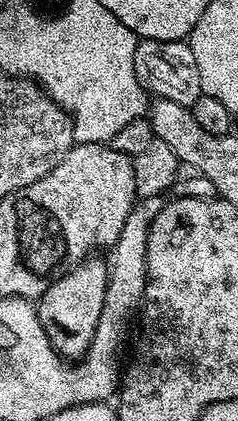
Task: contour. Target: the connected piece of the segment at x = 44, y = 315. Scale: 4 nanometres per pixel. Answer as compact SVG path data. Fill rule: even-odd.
M101 257L84 259L77 267L72 267L36 300L37 315L45 327L47 337L53 348L67 361L76 361L87 353L87 349L95 337L99 315L103 312L104 295L108 289L109 266Z

